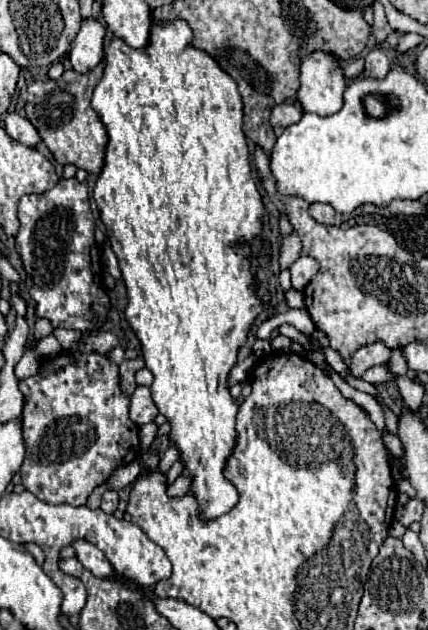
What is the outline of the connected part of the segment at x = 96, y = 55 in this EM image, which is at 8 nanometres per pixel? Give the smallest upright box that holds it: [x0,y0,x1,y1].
[69,20,105,74]

